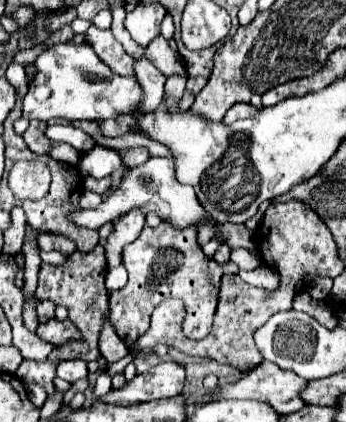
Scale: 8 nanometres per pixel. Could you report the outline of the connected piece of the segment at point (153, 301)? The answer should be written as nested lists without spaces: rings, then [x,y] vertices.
[[[172,223],[144,227],[142,235],[124,247],[122,265],[128,269],[128,283],[110,295],[110,319],[120,339],[130,347],[150,327],[150,315],[164,299],[180,299],[186,307],[182,331],[190,339],[202,339],[210,333],[220,291],[220,265],[202,253],[198,229],[184,227],[178,231]]]

